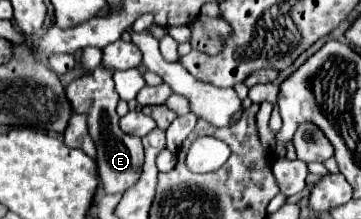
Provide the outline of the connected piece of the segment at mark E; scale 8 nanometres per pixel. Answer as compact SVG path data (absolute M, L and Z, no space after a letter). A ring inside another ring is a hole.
M118 39L116 43L110 43L102 49L102 63L94 71L84 73L82 77L68 83L64 89L74 113L84 113L88 117L88 133L92 135L96 151L98 151L96 163L98 163L98 171L100 171L102 189L106 193L124 193L128 187L132 187L138 181L138 177L142 173L142 163L144 163L142 141L140 141L140 137L122 133L122 129L118 125L120 117L116 113L118 93L116 93L114 81L112 81L114 71L130 69L132 65L138 65L140 61L142 61L140 49L134 43Z

